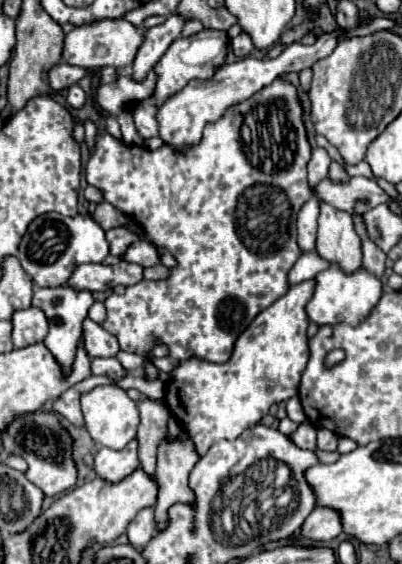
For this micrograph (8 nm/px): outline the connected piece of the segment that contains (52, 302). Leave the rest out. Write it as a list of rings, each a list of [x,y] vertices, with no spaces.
[[[37,288],[33,292],[33,302],[31,306],[41,308],[43,314],[47,316],[49,322],[49,334],[45,338],[45,348],[53,354],[53,358],[57,360],[57,364],[63,370],[63,376],[71,374],[71,366],[77,354],[77,346],[81,340],[81,322],[87,318],[87,312],[93,304],[93,296],[83,290],[83,292],[75,292],[75,290],[65,290],[65,288]]]

